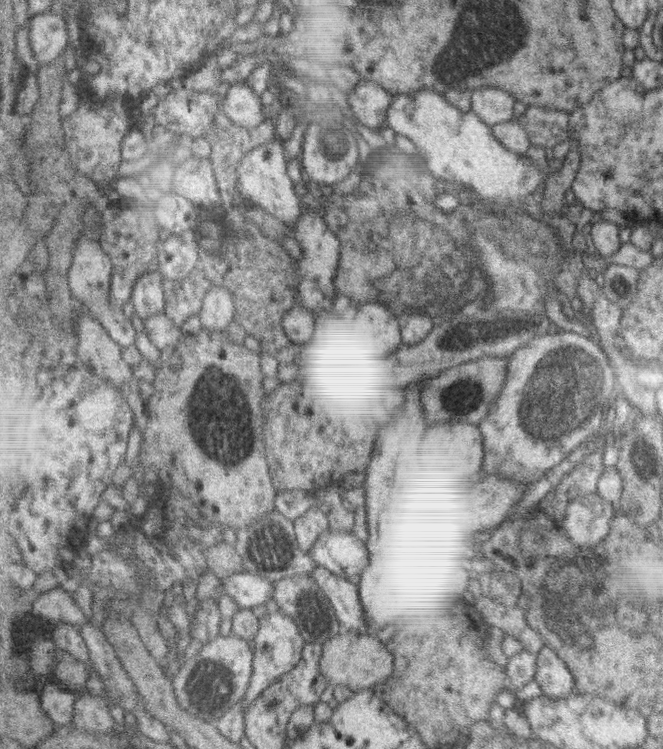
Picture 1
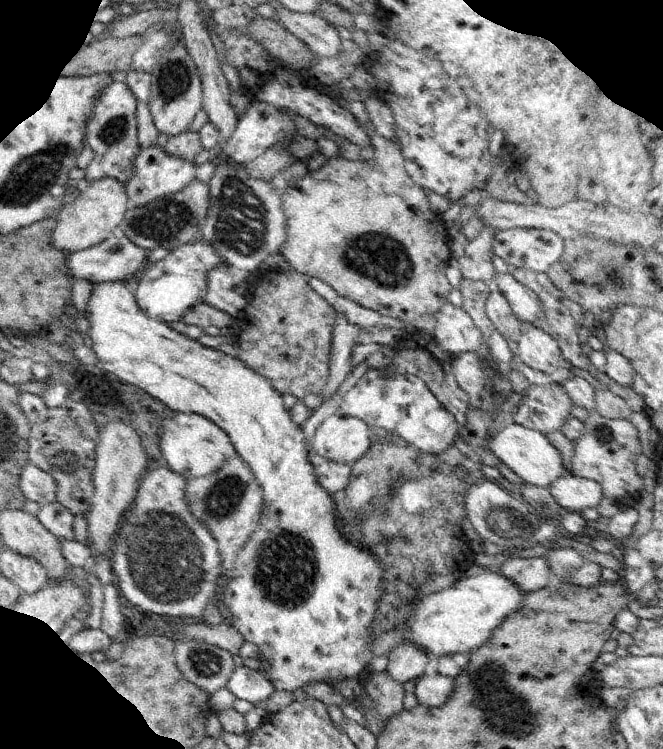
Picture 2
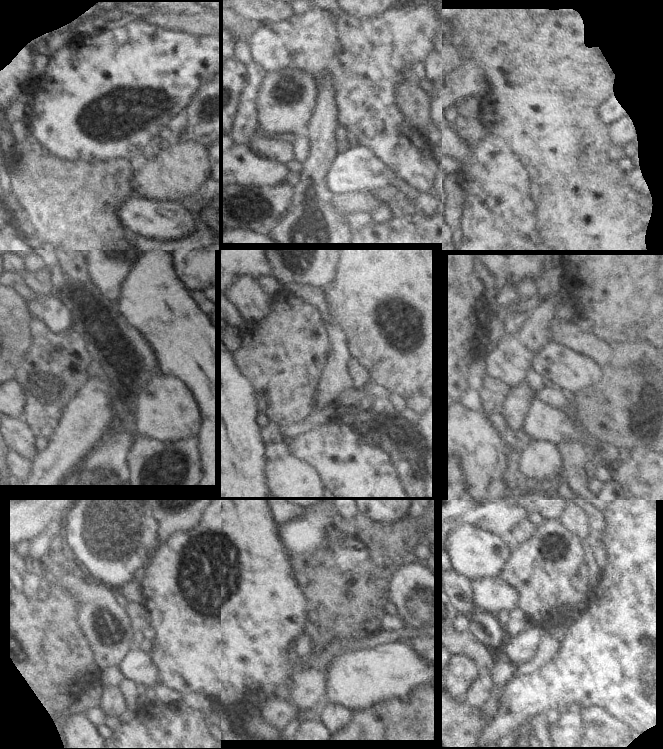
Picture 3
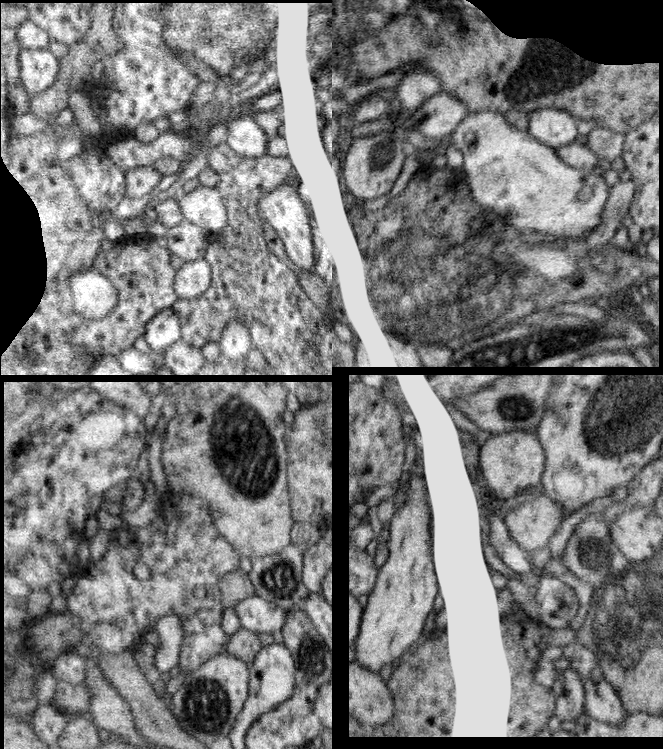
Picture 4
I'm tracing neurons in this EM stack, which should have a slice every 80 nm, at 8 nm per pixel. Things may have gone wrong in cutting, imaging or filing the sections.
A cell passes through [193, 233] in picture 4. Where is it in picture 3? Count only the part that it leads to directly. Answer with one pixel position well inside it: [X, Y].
[539, 460]

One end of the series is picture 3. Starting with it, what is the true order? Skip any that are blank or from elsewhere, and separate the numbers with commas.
3, 2, 1, 4

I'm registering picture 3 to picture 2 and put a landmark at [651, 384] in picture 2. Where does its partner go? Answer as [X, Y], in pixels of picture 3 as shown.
[624, 519]

